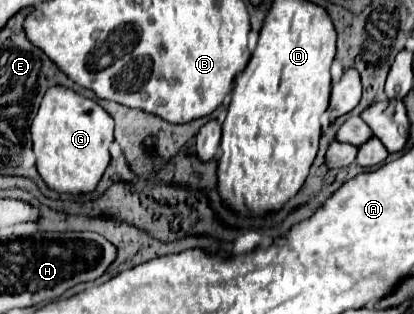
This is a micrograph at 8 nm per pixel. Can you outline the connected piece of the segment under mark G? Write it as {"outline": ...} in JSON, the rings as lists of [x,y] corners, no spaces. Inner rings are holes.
{"outline":[[[53,87],[45,93],[41,107],[31,121],[31,139],[37,157],[37,173],[45,185],[55,193],[85,195],[97,189],[109,165],[113,119],[95,101],[65,87]]]}

